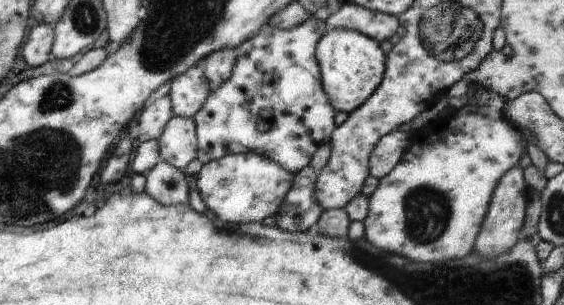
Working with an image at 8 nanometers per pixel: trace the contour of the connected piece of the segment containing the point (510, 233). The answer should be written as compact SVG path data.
M512 165L502 173L502 179L494 189L494 195L490 201L490 213L486 213L482 233L478 233L478 245L474 245L474 253L482 257L492 257L492 255L500 255L502 251L510 249L516 243L518 239L516 235L524 219L524 199L526 199L526 181L522 177L522 169L518 165Z

